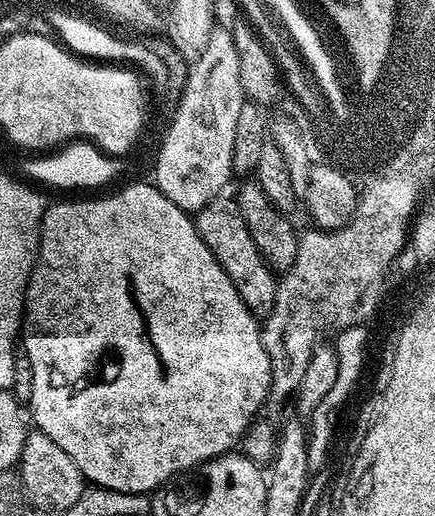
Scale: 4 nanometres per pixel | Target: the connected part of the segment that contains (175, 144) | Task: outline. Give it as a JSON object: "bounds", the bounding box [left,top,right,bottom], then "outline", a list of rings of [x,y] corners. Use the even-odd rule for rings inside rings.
{"bounds":[154,26,246,214],"outline":[[[217,26],[212,29],[208,45],[199,49],[196,62],[193,61],[189,69],[188,81],[175,105],[176,117],[160,144],[160,153],[154,156],[154,168],[156,164],[156,177],[154,183],[156,189],[174,206],[178,206],[184,212],[195,214],[201,212],[211,200],[217,199],[220,192],[228,184],[228,179],[234,176],[232,159],[235,154],[234,134],[238,130],[238,113],[246,101],[245,94],[240,81],[241,72],[239,68],[239,50],[236,49],[233,29]]]}

